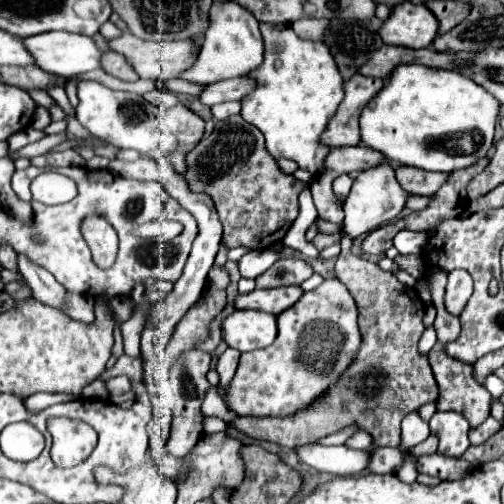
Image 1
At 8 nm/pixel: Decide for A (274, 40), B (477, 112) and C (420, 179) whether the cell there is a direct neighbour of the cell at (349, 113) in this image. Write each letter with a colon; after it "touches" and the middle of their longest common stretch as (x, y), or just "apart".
A: touches (333, 117)
B: touches (364, 107)
C: apart

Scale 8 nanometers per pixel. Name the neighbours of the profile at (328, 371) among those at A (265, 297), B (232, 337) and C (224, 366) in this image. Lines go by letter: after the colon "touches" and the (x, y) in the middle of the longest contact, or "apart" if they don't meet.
A: touches (291, 306)
B: touches (270, 343)
C: touches (234, 373)

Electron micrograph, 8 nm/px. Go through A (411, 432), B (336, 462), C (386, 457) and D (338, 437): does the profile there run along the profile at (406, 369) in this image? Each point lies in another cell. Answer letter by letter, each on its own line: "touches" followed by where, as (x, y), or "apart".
A: touches (400, 426)
B: touches (305, 443)
C: touches (385, 446)
D: touches (340, 429)

